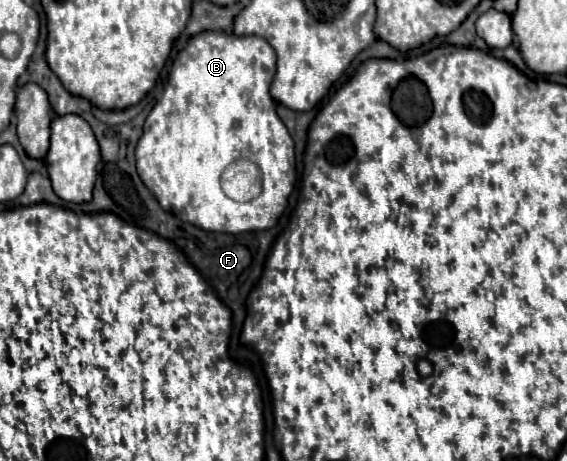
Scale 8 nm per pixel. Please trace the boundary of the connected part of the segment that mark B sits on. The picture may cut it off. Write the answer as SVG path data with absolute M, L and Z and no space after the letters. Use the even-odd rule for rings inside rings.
M202 31L190 37L188 45L178 53L170 69L170 83L162 99L154 105L144 123L144 133L136 147L138 173L160 203L162 209L174 213L182 221L218 233L262 231L276 225L288 205L288 195L294 185L294 141L276 113L276 103L270 97L270 83L276 73L276 53L270 43L258 35L238 37L226 31ZM236 159L248 159L262 171L262 193L250 203L236 203L224 195L220 175Z

